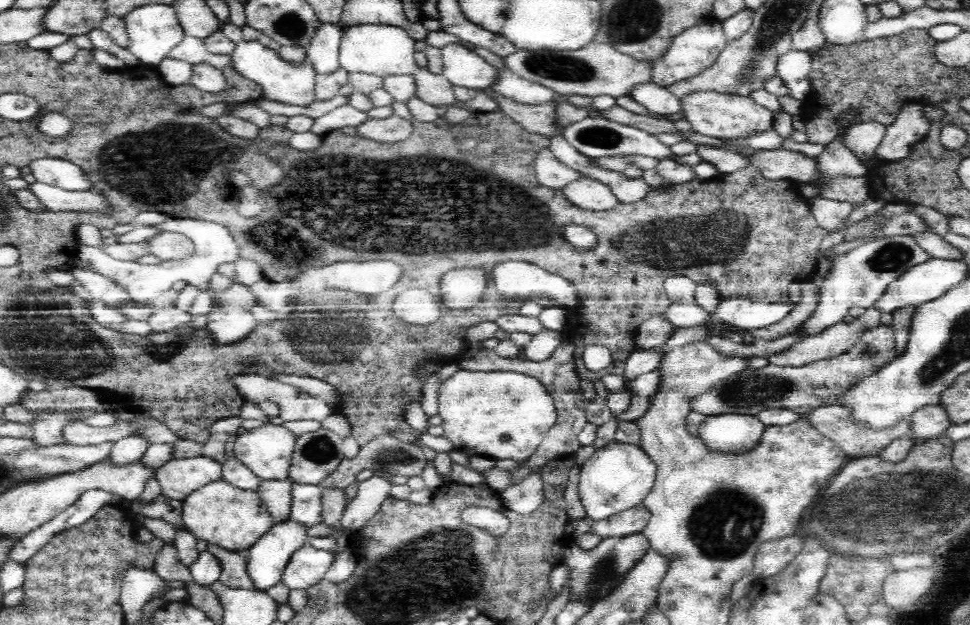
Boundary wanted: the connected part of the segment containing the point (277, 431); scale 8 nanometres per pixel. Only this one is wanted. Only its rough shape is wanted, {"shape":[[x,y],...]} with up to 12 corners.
{"shape":[[241,430],[234,457],[261,481],[289,480],[297,436]]}

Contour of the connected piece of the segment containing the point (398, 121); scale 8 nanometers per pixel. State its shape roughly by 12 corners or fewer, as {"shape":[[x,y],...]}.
{"shape":[[392,115],[368,118],[357,134],[398,142],[414,132],[413,121]]}

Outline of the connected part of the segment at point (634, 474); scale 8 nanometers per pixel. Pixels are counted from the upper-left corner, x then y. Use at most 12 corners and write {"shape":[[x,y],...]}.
{"shape":[[614,440],[580,466],[594,522],[641,504],[657,465]]}

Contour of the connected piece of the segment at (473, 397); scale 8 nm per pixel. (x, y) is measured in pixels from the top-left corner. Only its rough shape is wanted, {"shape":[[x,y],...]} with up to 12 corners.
{"shape":[[460,369],[439,390],[454,450],[534,454],[558,411],[513,370]]}

